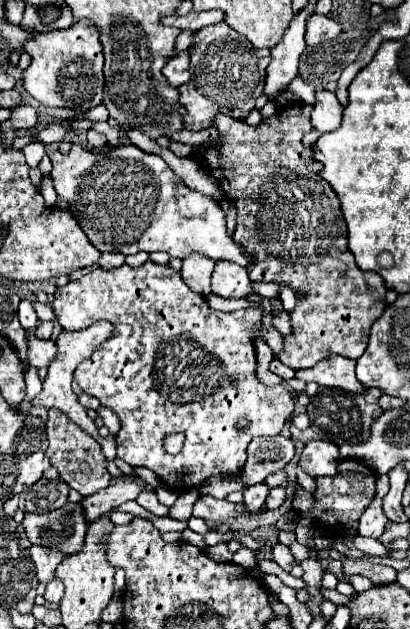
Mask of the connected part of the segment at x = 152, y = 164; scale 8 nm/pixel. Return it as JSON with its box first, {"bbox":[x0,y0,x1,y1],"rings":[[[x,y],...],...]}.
{"bbox":[49,145,251,267],"rings":[[[71,145],[67,155],[57,149],[49,153],[49,159],[53,163],[49,179],[53,181],[59,199],[63,199],[69,205],[67,211],[77,219],[83,233],[99,251],[119,251],[123,255],[137,251],[165,251],[171,257],[179,259],[187,257],[191,251],[199,251],[211,257],[213,261],[227,259],[245,267],[249,265],[251,255],[245,255],[241,247],[227,235],[225,215],[217,201],[205,197],[203,193],[183,187],[183,181],[179,181],[179,177],[159,155],[145,153],[135,145],[113,147],[109,151],[99,153],[93,153],[81,145]]]}

